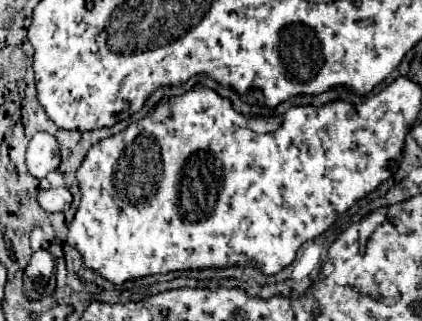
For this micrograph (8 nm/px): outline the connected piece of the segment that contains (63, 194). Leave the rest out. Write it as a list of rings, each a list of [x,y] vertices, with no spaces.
[[[58,187],[58,189],[46,189],[38,195],[38,205],[46,211],[46,213],[58,213],[58,211],[68,211],[72,203],[72,195],[66,187]]]

